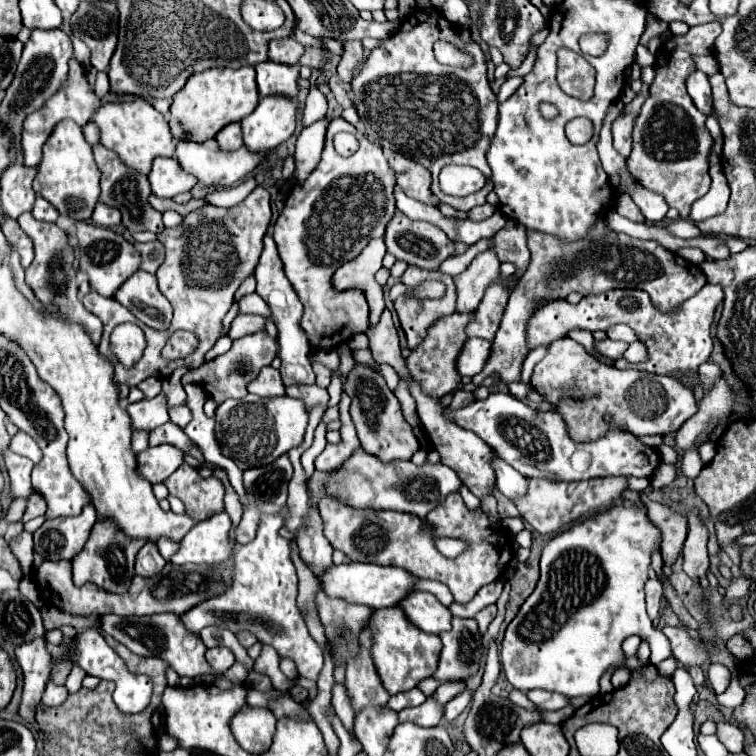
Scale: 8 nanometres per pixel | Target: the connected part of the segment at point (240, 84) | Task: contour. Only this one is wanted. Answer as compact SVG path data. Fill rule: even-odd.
M244 66L238 70L210 68L188 78L186 86L174 94L170 106L170 130L176 140L206 142L216 136L230 122L240 122L258 106L258 90L254 80L254 68Z

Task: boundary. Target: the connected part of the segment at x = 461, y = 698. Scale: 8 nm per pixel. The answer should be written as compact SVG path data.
M464 690L462 694L458 694L456 698L452 698L448 704L446 704L446 710L444 710L444 720L448 720L448 722L452 722L468 704L470 704L470 700L472 700L472 690Z

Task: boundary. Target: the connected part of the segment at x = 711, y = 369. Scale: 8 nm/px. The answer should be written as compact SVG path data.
M706 362L700 366L700 380L702 380L702 386L704 386L704 392L706 388L710 388L710 384L714 384L714 380L722 376L720 368L714 364L714 362Z

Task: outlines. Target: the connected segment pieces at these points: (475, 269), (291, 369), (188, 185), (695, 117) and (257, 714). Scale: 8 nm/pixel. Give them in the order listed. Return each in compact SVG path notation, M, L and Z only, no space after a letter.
M478 254L462 274L454 276L458 290L456 312L474 312L484 296L484 290L500 280L498 272L500 262L496 254Z
M264 236L264 250L260 254L258 266L254 270L256 274L256 292L264 298L264 302L268 304L270 312L272 312L272 320L278 328L278 344L280 344L280 352L278 358L282 360L280 366L280 374L282 374L282 382L284 386L290 384L314 384L314 372L312 372L312 364L308 358L310 352L310 344L304 336L304 330L298 326L298 320L302 316L302 304L298 300L298 294L294 292L294 288L290 288L290 282L282 270L282 262L278 260L278 252L276 252L276 244L272 240L272 236Z
M158 158L152 164L152 170L148 174L150 180L150 188L152 194L160 196L160 198L174 198L180 192L188 192L196 186L198 180L194 180L194 176L186 174L178 160L174 158Z
M700 24L692 26L688 34L684 36L670 36L658 50L656 54L656 76L650 86L650 96L642 104L642 110L638 118L634 120L634 130L632 130L632 154L626 158L626 168L634 176L638 184L644 188L658 192L666 198L666 204L670 208L676 208L680 212L680 218L688 218L690 206L694 200L702 198L706 190L710 188L710 176L708 176L708 152L712 146L712 136L708 128L704 126L706 116L698 112L694 102L690 100L686 92L686 76L696 68L692 56L694 54L712 54L714 52L714 40L720 34L720 24Z
M242 708L232 718L232 732L238 744L252 754L262 754L270 748L274 732L276 732L276 718L266 708Z

